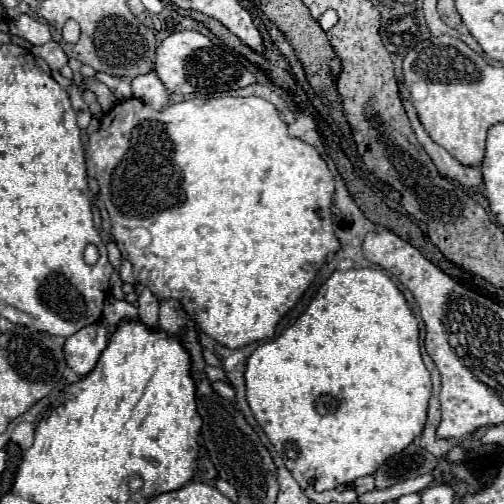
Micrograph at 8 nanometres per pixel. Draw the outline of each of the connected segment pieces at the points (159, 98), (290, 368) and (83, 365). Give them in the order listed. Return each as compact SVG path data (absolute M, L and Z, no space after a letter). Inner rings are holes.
M156 72L136 76L132 80L132 90L134 90L134 98L144 100L148 106L152 106L156 110L166 108L170 102L170 94L164 88L164 84L160 84L160 78L156 76Z
M354 268L354 270L346 270L346 272L340 272L340 270L334 272L322 284L316 298L312 300L308 310L296 320L294 326L284 330L276 340L260 344L252 352L252 356L248 358L248 364L246 364L244 378L246 378L248 404L254 412L254 418L258 420L258 424L262 426L262 430L266 432L270 442L274 444L276 454L284 460L284 466L290 470L290 474L294 476L294 480L300 484L302 490L308 488L310 478L316 478L316 484L314 484L316 492L326 492L326 490L332 490L338 486L350 486L354 480L358 480L362 476L372 476L376 472L376 468L380 464L384 464L384 460L392 458L396 452L402 452L408 444L412 444L414 438L418 438L424 432L428 400L432 394L430 372L420 354L418 320L414 318L412 310L408 308L406 298L398 290L398 286L394 286L394 282L384 272L372 270L372 268Z
M102 322L84 326L80 332L68 336L64 342L62 352L64 352L66 364L78 376L88 374L96 366L96 360L106 348L106 342L108 342L108 328Z

